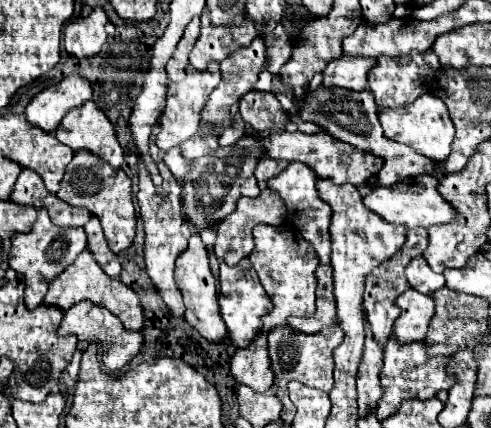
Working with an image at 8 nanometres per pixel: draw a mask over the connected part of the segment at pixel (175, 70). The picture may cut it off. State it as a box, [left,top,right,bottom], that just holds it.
[166,40,194,82]

